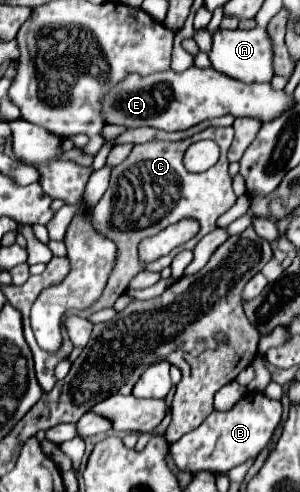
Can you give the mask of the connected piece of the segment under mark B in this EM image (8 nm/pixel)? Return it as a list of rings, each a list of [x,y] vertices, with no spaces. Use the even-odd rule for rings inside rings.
[[[247,392],[229,412],[209,414],[199,428],[171,444],[171,458],[177,468],[185,472],[209,470],[215,474],[225,474],[237,464],[255,458],[269,444],[273,430],[281,420],[281,412],[283,408],[279,400],[271,400],[261,392]]]

